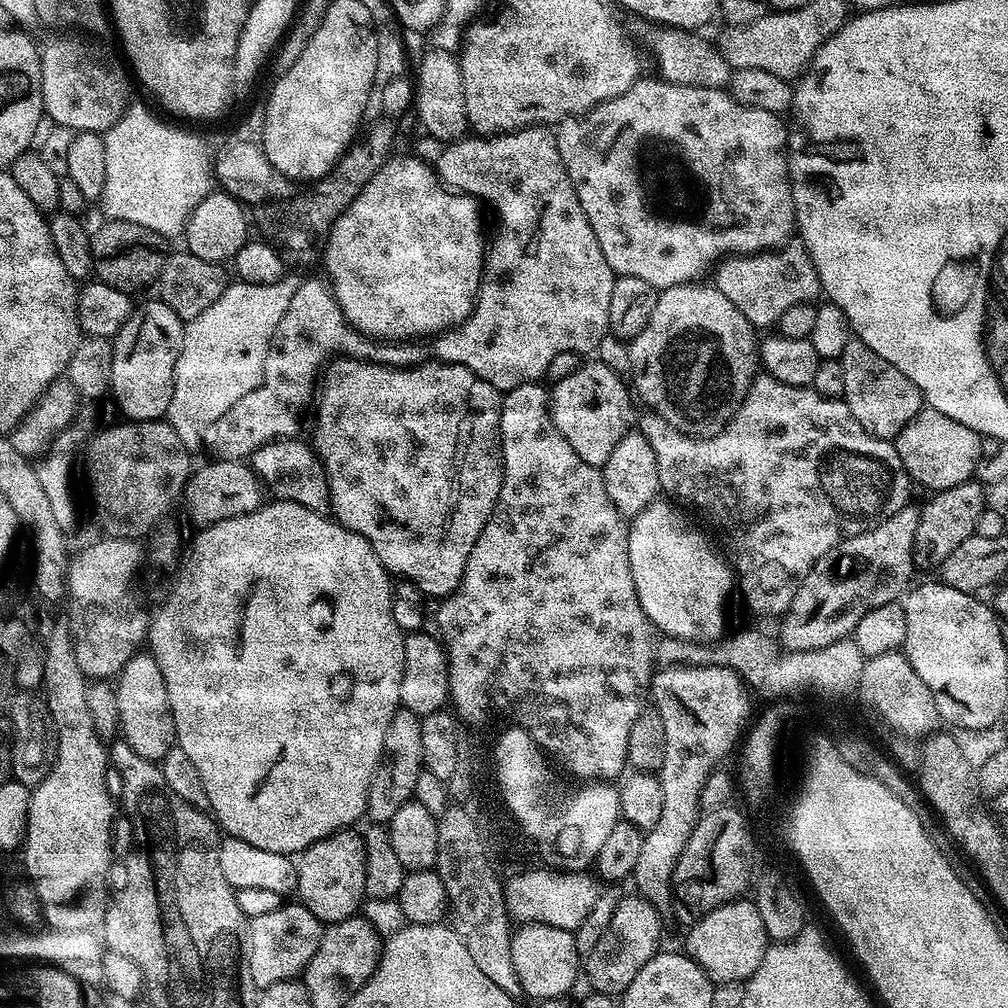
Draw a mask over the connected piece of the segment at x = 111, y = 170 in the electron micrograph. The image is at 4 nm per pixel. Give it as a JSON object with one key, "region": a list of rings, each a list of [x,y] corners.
{"region":[[[129,103],[124,113],[103,133],[106,146],[106,186],[102,197],[104,216],[109,220],[138,222],[165,238],[183,237],[190,214],[214,190],[214,160],[208,148],[192,132],[159,120],[144,104]]]}

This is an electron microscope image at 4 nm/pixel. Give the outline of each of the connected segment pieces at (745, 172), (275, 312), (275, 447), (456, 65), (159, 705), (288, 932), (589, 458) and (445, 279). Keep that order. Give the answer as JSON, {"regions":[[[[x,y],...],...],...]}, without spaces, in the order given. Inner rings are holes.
{"regions":[[[[663,78],[655,79],[637,80],[634,86],[630,86],[630,90],[626,90],[626,94],[605,104],[599,104],[583,116],[571,116],[568,120],[561,120],[554,132],[556,149],[564,163],[566,174],[578,194],[578,202],[582,202],[582,210],[598,238],[598,246],[602,246],[602,254],[606,254],[606,262],[612,271],[617,277],[642,278],[642,282],[650,282],[650,286],[663,290],[676,284],[699,281],[703,277],[700,275],[721,256],[763,252],[789,243],[797,231],[797,226],[792,179],[788,173],[789,129],[785,121],[783,124],[780,121],[783,119],[770,110],[746,106],[735,100],[727,91],[718,88],[682,86]]],[[[285,274],[273,284],[229,283],[228,289],[222,298],[218,298],[218,302],[214,302],[214,306],[202,310],[198,318],[185,323],[184,341],[174,366],[174,394],[170,398],[166,420],[189,450],[196,450],[196,447],[203,445],[204,431],[218,422],[218,418],[222,418],[222,414],[226,414],[226,410],[230,410],[240,398],[246,398],[246,394],[263,384],[264,367],[274,330],[278,330],[278,324],[286,314],[286,306],[290,306],[290,298],[294,298],[294,290],[298,290],[300,282],[299,275]]],[[[300,438],[271,440],[269,444],[252,453],[250,467],[260,479],[261,485],[273,492],[271,495],[275,499],[289,500],[298,506],[306,506],[306,510],[327,513],[330,505],[324,467],[311,447],[302,441]]],[[[429,51],[429,56],[420,64],[414,76],[414,112],[420,115],[420,124],[427,135],[438,139],[445,146],[455,143],[456,140],[463,140],[469,135],[470,125],[466,114],[466,90],[462,86],[462,70],[459,59],[451,52]]],[[[137,651],[115,677],[114,683],[118,694],[119,731],[123,740],[132,747],[134,754],[142,754],[142,758],[157,762],[163,760],[167,752],[176,747],[176,731],[168,705],[166,678],[162,678],[158,662],[154,662],[147,651]]],[[[299,902],[281,903],[278,910],[270,914],[258,914],[246,924],[246,935],[242,940],[246,970],[256,983],[257,989],[263,990],[283,980],[297,979],[303,973],[318,942],[322,942],[325,925],[304,904]]],[[[599,362],[581,363],[574,374],[555,381],[550,388],[552,420],[558,426],[562,438],[574,446],[574,454],[582,462],[603,466],[614,454],[614,446],[630,430],[634,396],[621,373]],[[629,392],[629,393],[628,393]]],[[[411,158],[411,160],[387,159],[369,180],[361,194],[355,198],[353,204],[334,221],[327,243],[322,249],[322,261],[324,260],[325,266],[328,267],[328,274],[332,278],[330,286],[347,319],[367,336],[397,342],[403,341],[405,337],[424,338],[420,336],[429,335],[428,337],[431,337],[433,334],[442,334],[447,328],[454,328],[457,324],[461,324],[476,307],[476,296],[480,292],[480,282],[484,270],[486,236],[484,240],[483,230],[476,228],[480,224],[479,207],[481,208],[481,205],[476,197],[451,191],[441,184],[439,176],[427,163],[416,158]]]]}

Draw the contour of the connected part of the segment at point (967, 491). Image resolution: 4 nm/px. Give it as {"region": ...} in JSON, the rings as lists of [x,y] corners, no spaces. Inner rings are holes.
{"region":[[[973,478],[958,486],[950,486],[941,492],[933,492],[922,504],[918,534],[916,535],[916,555],[921,561],[929,560],[932,566],[939,566],[943,560],[950,558],[950,553],[962,546],[966,538],[976,535],[978,518],[982,518],[986,501],[984,501],[985,485]]]}

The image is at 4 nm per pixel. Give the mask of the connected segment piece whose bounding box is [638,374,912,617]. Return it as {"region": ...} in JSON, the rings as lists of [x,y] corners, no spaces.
{"region":[[[757,374],[752,380],[746,398],[740,403],[728,425],[713,436],[687,436],[685,432],[679,432],[677,428],[670,426],[666,422],[666,418],[662,418],[658,413],[651,410],[643,413],[645,416],[641,418],[640,424],[638,420],[638,430],[644,435],[646,442],[650,442],[650,450],[654,450],[656,455],[661,493],[685,509],[693,508],[698,515],[704,516],[706,523],[713,524],[718,531],[724,532],[721,534],[720,540],[724,543],[725,549],[723,548],[723,551],[726,553],[726,559],[734,573],[738,592],[744,595],[749,610],[758,612],[762,616],[777,615],[776,617],[779,617],[788,611],[794,594],[798,594],[798,586],[802,586],[802,578],[806,578],[806,574],[810,574],[810,570],[818,562],[818,558],[822,558],[822,554],[826,554],[846,538],[856,537],[876,524],[880,524],[890,514],[897,513],[898,510],[907,507],[911,501],[909,500],[910,490],[912,490],[911,480],[902,466],[902,458],[898,458],[895,443],[890,440],[886,440],[886,470],[878,470],[878,454],[872,460],[872,446],[868,446],[864,442],[862,444],[862,472],[856,472],[856,452],[854,452],[854,472],[814,472],[814,460],[804,460],[804,420],[806,420],[806,412],[810,408],[812,410],[816,408],[816,402],[820,402],[820,395],[810,386],[806,388],[786,386],[786,382],[778,382],[778,378],[767,374]]]}

